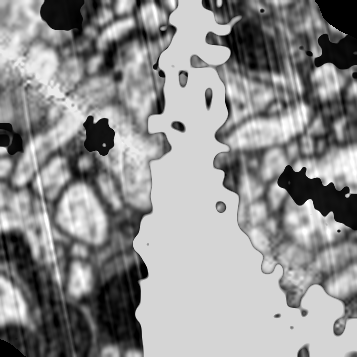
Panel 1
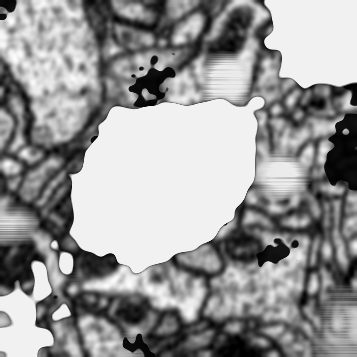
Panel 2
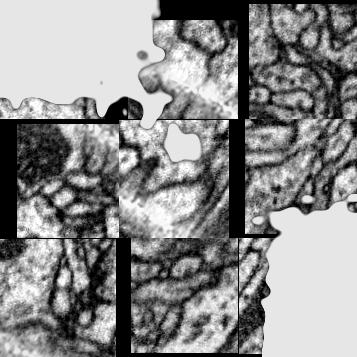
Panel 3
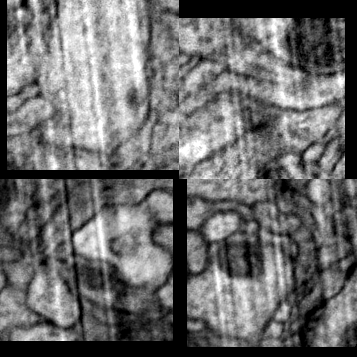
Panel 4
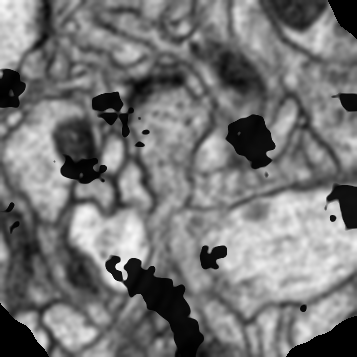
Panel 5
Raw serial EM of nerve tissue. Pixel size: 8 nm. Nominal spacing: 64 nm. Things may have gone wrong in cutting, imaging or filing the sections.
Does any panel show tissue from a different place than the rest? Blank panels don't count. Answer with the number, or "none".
1

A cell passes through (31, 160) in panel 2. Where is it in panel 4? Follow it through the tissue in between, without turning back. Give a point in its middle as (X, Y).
(36, 111)

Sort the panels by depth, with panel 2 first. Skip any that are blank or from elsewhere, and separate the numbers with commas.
2, 3, 4, 5

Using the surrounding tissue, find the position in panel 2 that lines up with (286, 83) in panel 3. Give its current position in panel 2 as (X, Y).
(284, 204)

